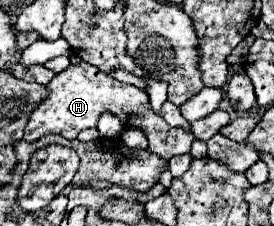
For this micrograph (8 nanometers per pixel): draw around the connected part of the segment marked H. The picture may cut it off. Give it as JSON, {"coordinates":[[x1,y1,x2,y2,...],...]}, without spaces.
{"coordinates":[[86,62,70,64,64,72,52,78,52,82,48,84,48,98,44,98,40,106,32,112,26,132,24,132,24,140,32,144,46,134,60,134,66,140,74,140,80,130,94,128,104,110,110,110,112,114,116,114,128,128,130,126,144,128,148,142,150,142,148,150,158,154,160,158,170,160,172,156,190,152,190,146,194,142,192,132,186,132,184,128,172,128,170,124,166,124,162,116,158,116,152,110,148,102,148,94,142,88,122,84]]}

